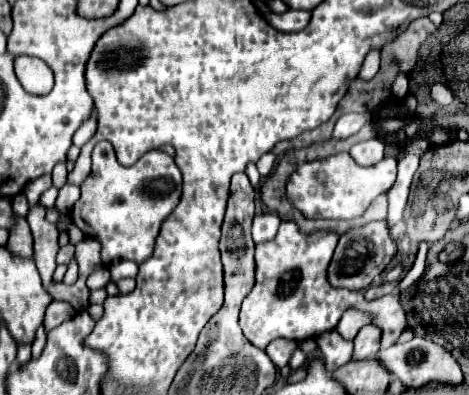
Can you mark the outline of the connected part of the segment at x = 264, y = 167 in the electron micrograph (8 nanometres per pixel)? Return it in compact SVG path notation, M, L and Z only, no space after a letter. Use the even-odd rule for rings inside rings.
M266 153L264 157L258 159L256 167L258 167L258 171L260 171L262 177L268 177L268 173L272 173L272 169L274 169L274 161L276 161L276 157L274 157L272 153Z

